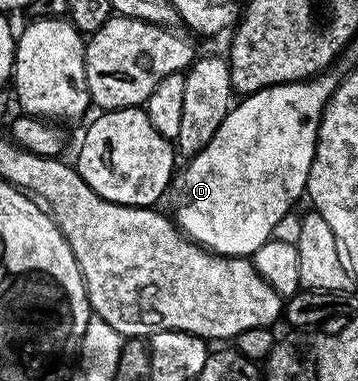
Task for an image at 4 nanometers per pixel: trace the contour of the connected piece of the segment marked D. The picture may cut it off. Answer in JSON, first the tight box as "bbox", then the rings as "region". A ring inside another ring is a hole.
{"bbox":[167,73,338,257],"region":[[[322,73],[304,83],[277,83],[234,102],[223,125],[215,129],[215,137],[173,176],[167,203],[173,206],[171,218],[178,228],[206,251],[226,257],[251,257],[259,245],[272,239],[275,225],[294,210],[293,202],[306,194],[321,114],[338,82],[333,73]]]}

